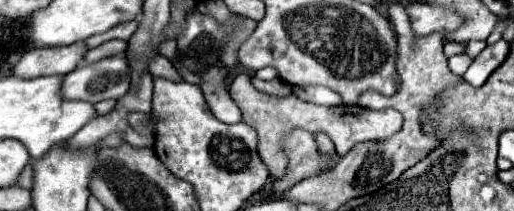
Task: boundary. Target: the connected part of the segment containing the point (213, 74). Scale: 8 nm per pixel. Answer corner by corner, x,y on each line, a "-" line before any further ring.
210,66
206,72
200,74
200,78
202,78
200,90
204,94
204,100
210,108
210,112
224,124
238,124
240,110
230,100
230,94
226,90
228,70
222,66

